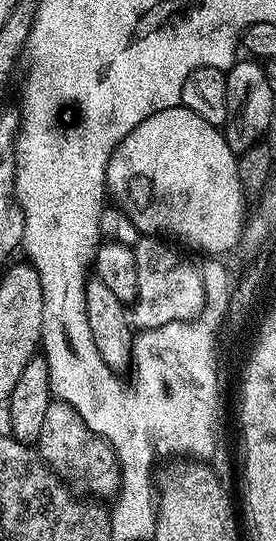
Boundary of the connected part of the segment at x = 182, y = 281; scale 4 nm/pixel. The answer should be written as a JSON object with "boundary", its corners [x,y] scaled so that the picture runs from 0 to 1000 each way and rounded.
{"boundary":[[[514,438],[493,453],[496,495],[504,497],[504,542],[475,567],[475,595],[486,606],[543,616],[583,610],[591,601],[681,597],[746,573],[743,519],[728,494],[699,488],[670,471],[638,464],[623,447],[583,438]]]}

